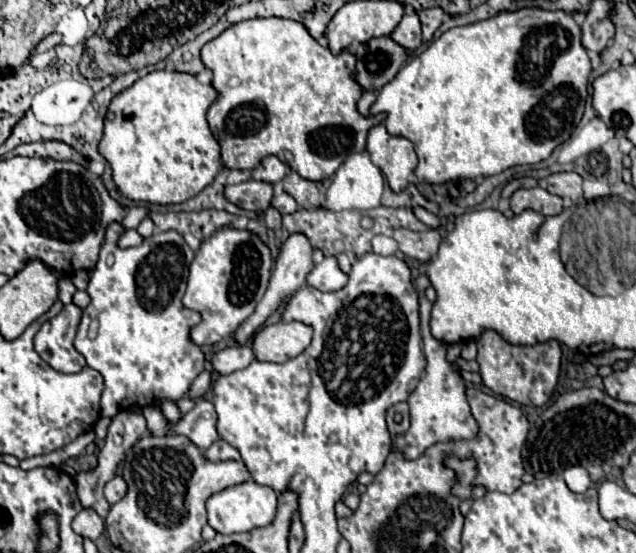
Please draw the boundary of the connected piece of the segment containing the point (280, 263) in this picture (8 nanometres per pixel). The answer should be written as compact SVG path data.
M295 232L295 234L289 234L289 236L287 236L287 240L281 244L281 252L279 252L279 256L277 256L277 260L275 260L275 270L273 270L273 276L271 276L271 282L269 282L269 288L267 288L263 300L257 304L255 314L253 314L249 320L245 320L245 322L237 328L237 332L235 332L235 338L237 338L239 342L249 340L249 338L263 326L263 322L281 306L281 302L283 302L287 296L291 296L297 288L301 288L301 286L305 284L305 276L307 276L309 270L313 268L313 252L315 252L315 248L311 246L311 242L309 242L309 238L307 238L305 234Z

